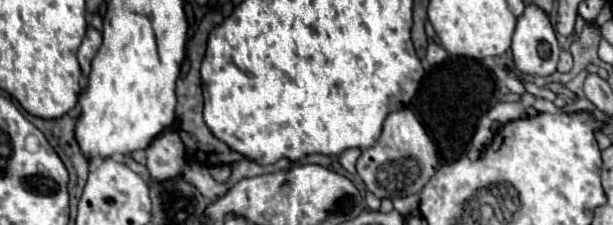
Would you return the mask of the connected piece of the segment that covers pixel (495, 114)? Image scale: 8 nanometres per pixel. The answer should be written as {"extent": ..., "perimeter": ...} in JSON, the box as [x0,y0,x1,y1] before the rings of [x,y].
{"extent":[488,94,534,124],"perimeter":[[[524,94],[522,96],[522,102],[498,102],[490,112],[488,112],[488,118],[492,122],[498,122],[498,124],[506,124],[506,122],[512,122],[512,120],[518,120],[522,110],[526,106],[532,106],[534,102],[534,96],[532,94]]]}

